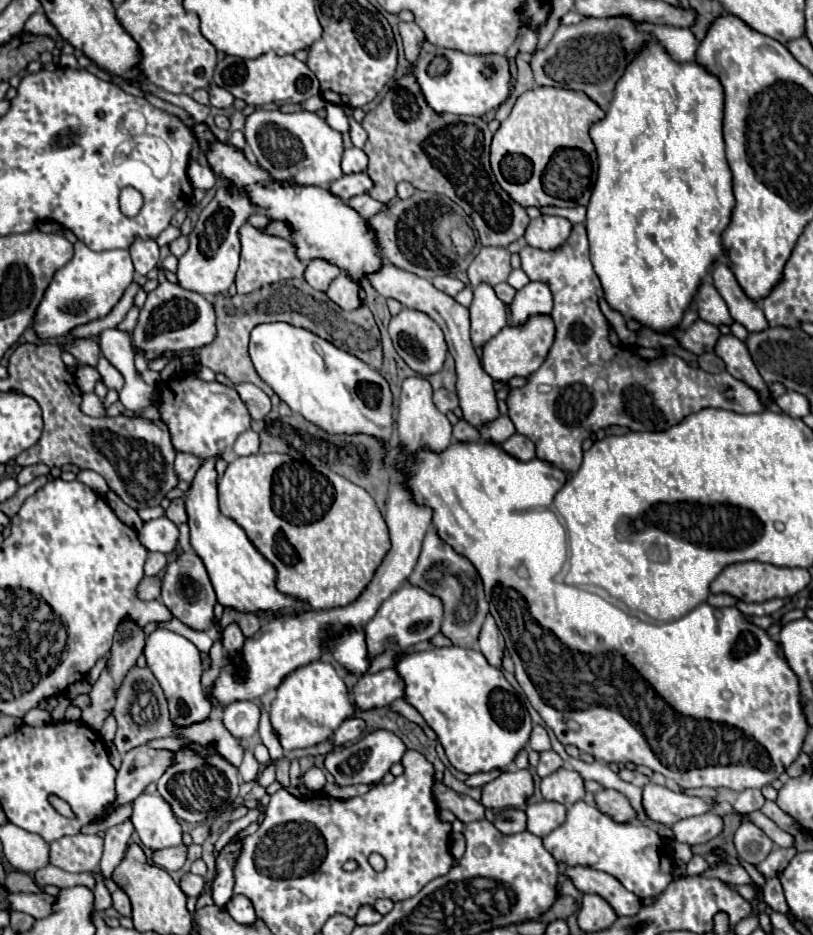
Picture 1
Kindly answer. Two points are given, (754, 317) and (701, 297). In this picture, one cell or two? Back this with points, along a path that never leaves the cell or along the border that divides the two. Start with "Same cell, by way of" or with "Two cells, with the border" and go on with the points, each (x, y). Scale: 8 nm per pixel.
Two cells, with the border (709, 280), (716, 287), (724, 302), (726, 302), (727, 309), (730, 311), (735, 323)

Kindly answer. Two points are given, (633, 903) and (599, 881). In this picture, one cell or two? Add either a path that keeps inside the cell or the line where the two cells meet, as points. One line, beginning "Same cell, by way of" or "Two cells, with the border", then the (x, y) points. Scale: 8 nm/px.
Same cell, by way of (633, 902)

